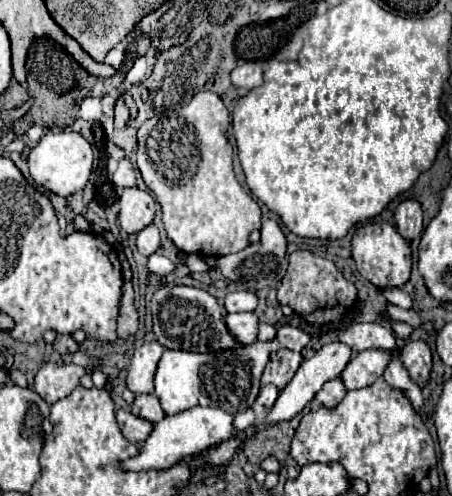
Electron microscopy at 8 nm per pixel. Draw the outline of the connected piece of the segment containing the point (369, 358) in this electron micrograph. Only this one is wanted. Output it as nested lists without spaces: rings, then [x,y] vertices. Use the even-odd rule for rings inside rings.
[[[365,350],[355,354],[345,370],[341,372],[341,382],[345,390],[357,390],[373,384],[389,364],[389,352],[385,350]]]

